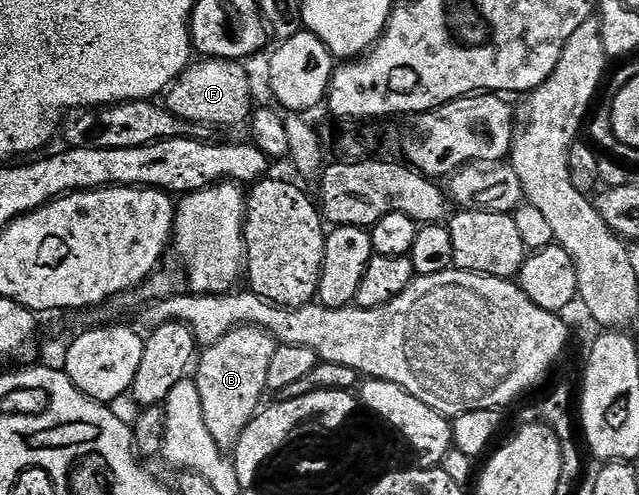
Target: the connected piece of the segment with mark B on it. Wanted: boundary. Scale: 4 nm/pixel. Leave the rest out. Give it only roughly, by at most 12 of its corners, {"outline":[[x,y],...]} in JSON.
{"outline":[[241,326],[205,347],[204,421],[233,451],[267,397],[273,336]]}

